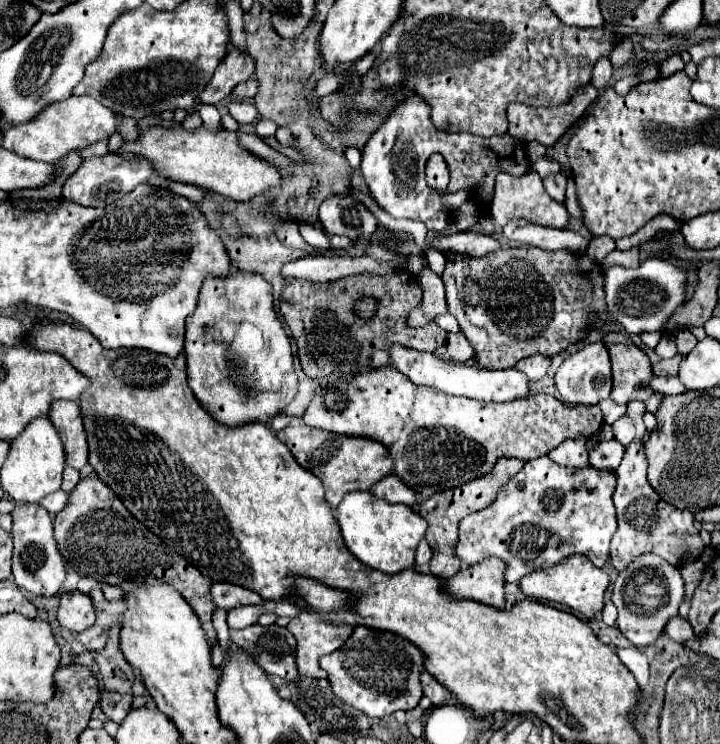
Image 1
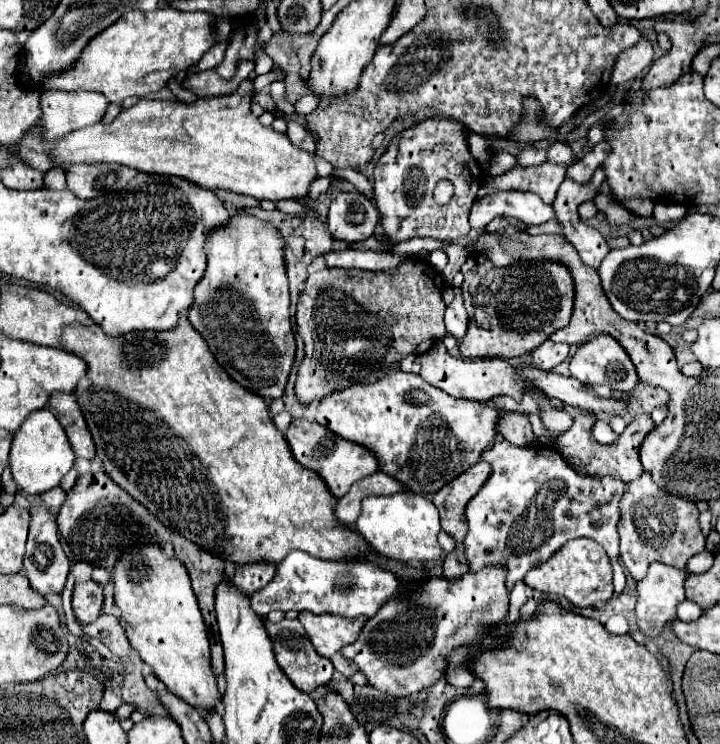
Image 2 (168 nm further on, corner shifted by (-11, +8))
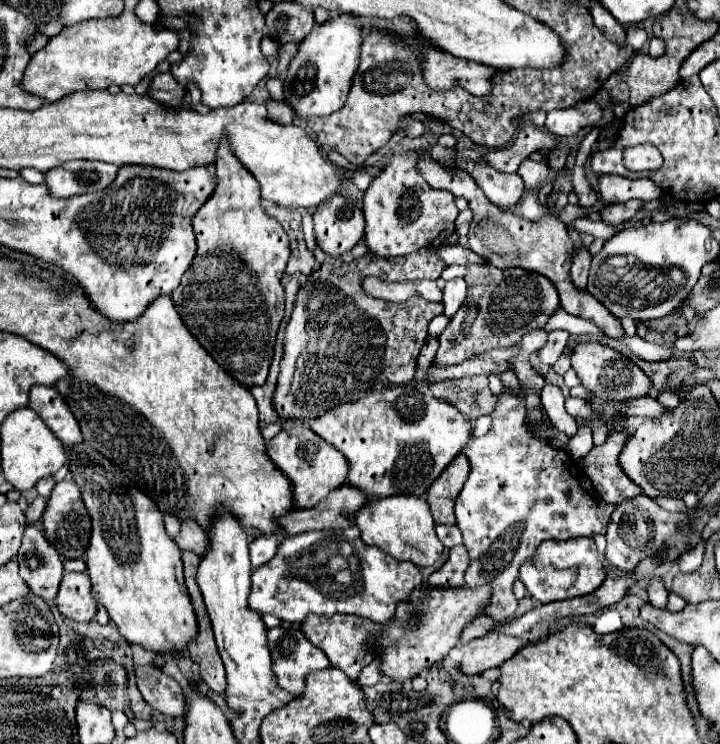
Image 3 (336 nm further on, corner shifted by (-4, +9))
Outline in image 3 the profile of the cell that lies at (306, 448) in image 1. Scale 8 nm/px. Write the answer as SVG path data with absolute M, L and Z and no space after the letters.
M290 420L282 422L282 432L266 444L266 452L270 460L276 464L276 468L282 470L292 484L294 510L304 510L314 506L316 502L324 500L334 488L346 482L346 474L348 474L346 458L338 450L334 450L334 446L320 440L306 424L290 422Z

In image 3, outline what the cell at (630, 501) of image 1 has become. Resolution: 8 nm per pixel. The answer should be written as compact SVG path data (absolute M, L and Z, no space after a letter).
M642 494L638 498L626 500L624 504L616 506L612 512L612 522L608 524L606 532L606 560L624 570L624 572L634 572L638 562L646 556L656 554L666 546L666 560L676 560L686 548L688 548L688 536L690 536L690 518L684 514L672 514L664 508L660 508L650 496Z

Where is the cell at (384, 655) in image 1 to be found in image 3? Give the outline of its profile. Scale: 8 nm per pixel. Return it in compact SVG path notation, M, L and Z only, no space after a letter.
M420 586L412 592L410 602L398 606L396 616L382 626L378 634L376 656L382 660L382 674L392 680L408 680L438 664L454 646L458 646L458 636L462 628L478 614L482 614L482 606L488 602L490 588L452 588L440 590L432 586Z

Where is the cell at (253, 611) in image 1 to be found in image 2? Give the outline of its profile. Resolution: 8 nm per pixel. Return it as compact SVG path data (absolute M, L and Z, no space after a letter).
M295 551L289 553L281 565L277 565L277 573L273 581L263 587L261 591L253 593L249 597L251 609L259 615L265 617L269 611L279 609L279 611L311 611L311 613L333 613L341 615L347 619L365 615L373 617L377 609L391 599L399 589L399 579L375 567L369 561L323 561L315 559L307 553Z

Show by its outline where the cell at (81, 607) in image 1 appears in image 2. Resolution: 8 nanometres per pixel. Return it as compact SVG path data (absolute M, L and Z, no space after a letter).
M95 581L77 583L73 589L73 611L79 623L91 623L99 617L103 607L103 589Z

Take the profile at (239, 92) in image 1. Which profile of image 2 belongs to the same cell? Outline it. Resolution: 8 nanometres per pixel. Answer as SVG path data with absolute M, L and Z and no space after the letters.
M247 79L239 85L239 89L227 97L207 97L199 99L193 105L185 103L171 103L171 101L149 101L139 99L135 107L123 109L113 123L95 123L83 129L73 131L71 135L41 143L37 131L31 127L21 145L15 147L19 159L23 163L31 165L33 169L47 173L53 165L53 161L65 161L65 163L121 163L127 167L135 167L143 173L155 173L155 175L177 175L183 177L197 187L209 189L209 191L233 191L241 195L251 195L255 199L295 199L305 197L309 191L311 181L317 177L315 161L307 151L297 149L285 133L277 133L273 127L263 127L257 117L251 115L251 95L253 95L253 79Z

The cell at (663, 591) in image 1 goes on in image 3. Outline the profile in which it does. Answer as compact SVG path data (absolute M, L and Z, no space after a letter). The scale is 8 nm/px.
M652 578L648 588L646 588L648 596L650 596L650 604L656 608L666 608L668 602L668 590L664 588L664 582L660 578Z

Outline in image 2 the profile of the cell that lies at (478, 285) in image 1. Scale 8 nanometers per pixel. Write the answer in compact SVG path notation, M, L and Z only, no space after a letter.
M471 253L461 267L463 301L469 313L469 329L459 343L461 357L523 357L545 343L555 331L569 325L575 283L567 265L551 259L523 261L515 267L495 269L483 253Z

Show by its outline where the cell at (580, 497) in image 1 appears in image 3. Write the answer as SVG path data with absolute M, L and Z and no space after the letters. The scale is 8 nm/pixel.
M504 386L504 392L496 396L496 398L498 398L498 404L496 404L494 410L492 410L492 428L490 428L490 432L488 432L486 436L482 436L482 438L472 438L472 440L464 446L462 452L466 454L468 462L470 462L470 474L468 474L468 480L464 482L464 488L460 490L460 494L458 494L458 498L456 498L456 524L458 524L458 528L462 530L464 546L466 546L468 554L470 554L470 566L468 566L468 570L466 570L466 584L468 584L470 588L478 588L478 586L490 586L490 588L492 588L492 596L490 596L490 600L488 600L488 604L486 604L486 608L484 608L484 614L490 616L494 622L504 622L504 620L508 620L508 618L514 616L514 612L516 612L516 608L518 608L518 600L516 600L516 596L514 596L514 592L512 592L514 580L518 578L518 570L520 570L522 562L528 560L528 558L534 554L534 550L538 548L540 542L544 542L544 540L548 540L548 538L568 540L568 538L578 538L578 536L590 536L590 538L592 538L592 536L596 536L596 534L604 534L604 532L606 532L606 526L608 526L608 520L610 520L610 514L612 514L612 510L614 510L614 504L604 502L604 500L596 494L592 482L588 482L588 478L578 470L578 466L570 460L570 454L568 454L566 450L560 450L560 448L554 448L554 446L550 446L550 444L544 444L546 440L540 438L540 434L536 434L536 432L532 430L530 420L528 420L528 412L526 412L526 390L524 390L524 388L520 388L520 390L522 390L522 394L518 394L518 392L516 392L514 388L510 388L510 386Z

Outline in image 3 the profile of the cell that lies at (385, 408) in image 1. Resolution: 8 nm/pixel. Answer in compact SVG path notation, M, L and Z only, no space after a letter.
M398 386L386 388L382 392L372 392L358 402L346 402L336 406L334 410L322 414L320 418L310 422L310 428L328 444L344 454L348 460L348 484L364 490L368 500L388 498L396 494L414 494L424 496L428 486L442 474L442 470L452 462L456 454L460 454L462 446L470 440L472 424L470 420L456 410L452 404L440 402L434 396L426 396L418 392L416 386Z

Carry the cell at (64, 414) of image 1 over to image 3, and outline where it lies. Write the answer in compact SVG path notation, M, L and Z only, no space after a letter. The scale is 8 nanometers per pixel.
M32 386L28 406L46 422L62 444L76 446L82 442L82 432L74 414L68 410L68 404L60 398L54 386Z

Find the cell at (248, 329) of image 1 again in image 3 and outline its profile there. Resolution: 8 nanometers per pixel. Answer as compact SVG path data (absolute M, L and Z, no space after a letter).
M228 138L220 140L214 164L216 188L208 202L204 202L204 206L192 218L198 250L190 268L184 272L182 282L172 292L172 300L186 328L230 376L248 388L262 386L272 362L276 332L284 318L284 288L280 278L290 256L290 240L278 220L268 216L260 206L260 186L256 178L252 178L252 174L240 166L240 160L228 146Z

